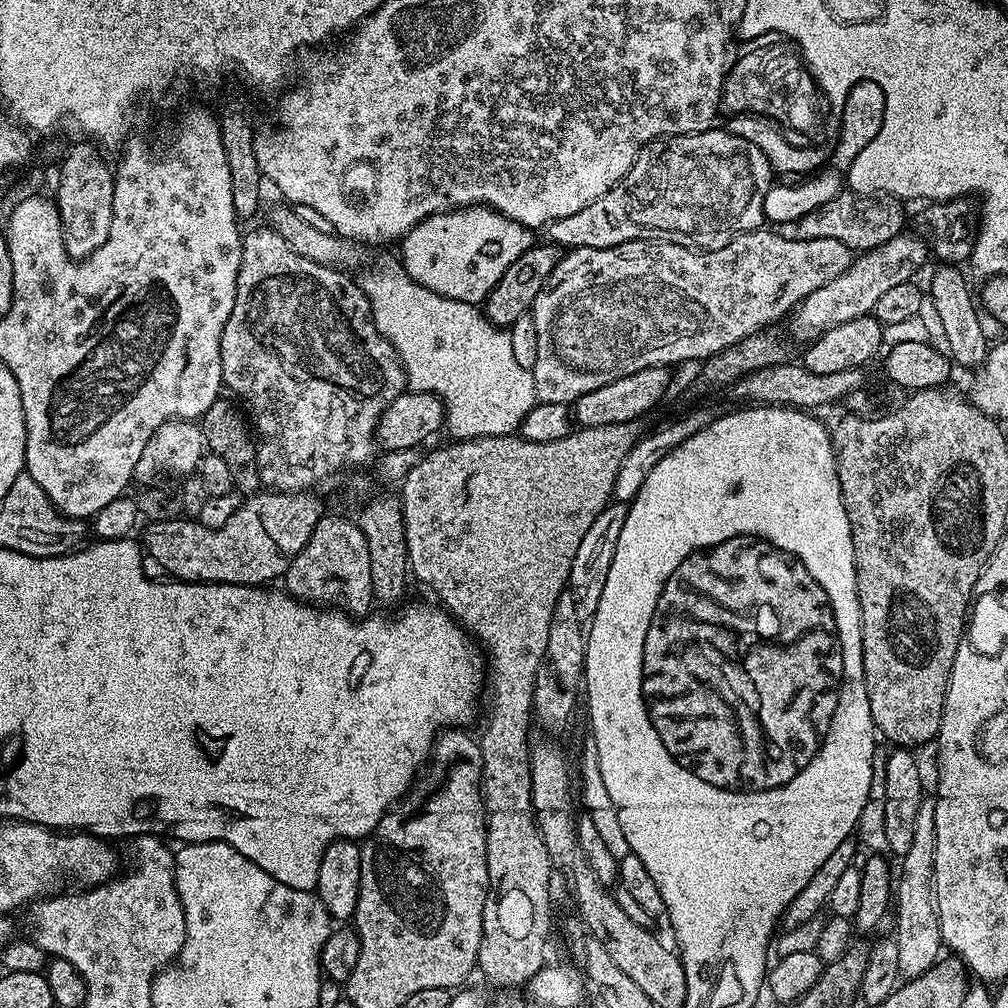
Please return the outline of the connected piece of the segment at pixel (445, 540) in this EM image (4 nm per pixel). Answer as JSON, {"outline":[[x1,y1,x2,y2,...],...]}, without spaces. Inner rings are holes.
{"outline":[[639,423,611,424,610,426,594,426,593,428,577,427,569,436,558,442,530,442,523,440,518,434,510,436,482,436,473,440,457,440,448,442,445,448,436,448,432,453,421,455,418,466,406,474,406,478,399,485,398,499,401,504,401,513,404,515,405,542,408,551,408,566,413,577,417,576,434,595,435,599,471,635,475,636,482,645,487,659,491,661,486,668,486,696,492,701,488,704,488,721,484,724,484,733,478,736,480,753,482,754,482,791,484,794,484,817,486,818,486,866,488,867,488,893,486,906,482,914,482,942,478,950,478,972,481,972,492,984,500,988,521,988,532,980,545,967,544,955,548,952,548,935,552,932,552,876,554,865,552,856,546,850,546,842,542,842,542,834,536,825,536,811,532,805,532,787,530,786,530,739,528,740,528,723,533,723,534,713,532,699,534,698,534,682,538,678,539,668,543,665,546,646,549,641,550,620,554,615,554,606,558,598,568,588,570,568,573,565,578,546,590,529,594,520,602,514,605,507,613,499,614,478,622,467,622,460,636,441,642,435]]}

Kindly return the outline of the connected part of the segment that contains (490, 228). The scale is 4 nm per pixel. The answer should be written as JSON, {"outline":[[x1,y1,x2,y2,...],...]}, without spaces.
{"outline":[[473,206,470,208,454,208,451,212,436,212,428,216,418,226,414,226,399,241,398,259,404,265,404,272,414,282,426,286,439,296,445,296,458,302,479,305,488,299,490,290,498,286,498,278,506,274,510,262,518,262,522,254,534,243,534,232,531,228,523,228,508,216,503,216,493,208,487,206]]}

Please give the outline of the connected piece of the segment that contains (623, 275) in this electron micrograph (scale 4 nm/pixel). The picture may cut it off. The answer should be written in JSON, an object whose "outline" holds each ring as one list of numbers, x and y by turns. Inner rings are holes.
{"outline":[[757,230,744,232,735,236,731,242,721,248,697,250,671,244,665,240,631,240,609,248,573,248,561,255,558,266,550,274,550,278,542,286,542,290,534,298,531,316,534,328,538,332,538,358,532,367,532,377,536,387,536,398,539,403,558,402,575,405,582,394,590,394,590,390,598,390,598,386,606,386,606,382,618,382,618,378,626,378,628,374,638,374,638,370,646,370,650,366,673,366,683,360,703,362,709,356,717,356,722,350,742,342,756,332,765,331,775,320,789,315,800,305,812,291,826,286,852,264,854,253,842,242,834,242,834,238,814,238,813,240,791,240,782,238,775,230]]}

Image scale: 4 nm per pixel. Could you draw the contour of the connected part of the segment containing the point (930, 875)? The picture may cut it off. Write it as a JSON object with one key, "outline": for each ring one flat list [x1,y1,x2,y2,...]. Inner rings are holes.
{"outline":[[925,798,918,806,918,818,914,821,914,842,910,842,910,850,906,850,906,854,899,861,900,868,898,864,898,875,894,880,894,916,896,912,894,939,898,946,900,976,904,978,922,975,942,956,934,887,935,853,935,803]]}

